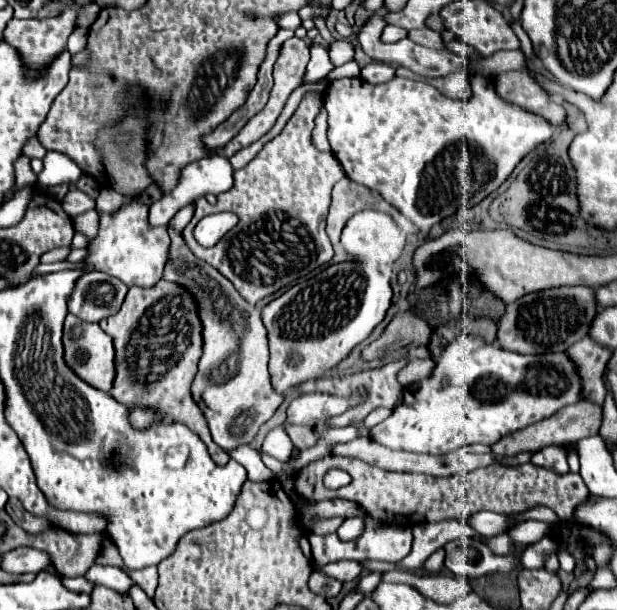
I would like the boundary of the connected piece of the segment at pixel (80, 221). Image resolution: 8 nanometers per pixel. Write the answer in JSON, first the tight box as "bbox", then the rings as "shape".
{"bbox":[72,209,99,239],"shape":[[[96,209],[89,210],[72,220],[73,228],[92,239],[98,233],[99,215]]]}

